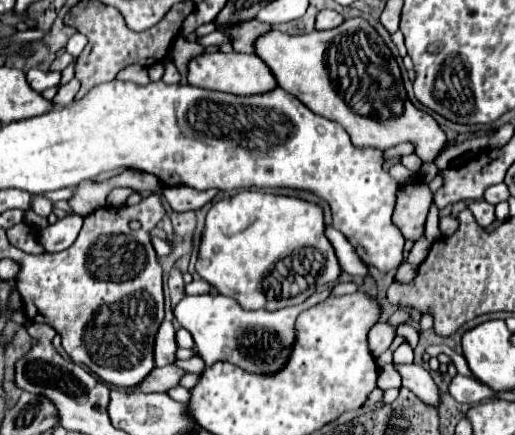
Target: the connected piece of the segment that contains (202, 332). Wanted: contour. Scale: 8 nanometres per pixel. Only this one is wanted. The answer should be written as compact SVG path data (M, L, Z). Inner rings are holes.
M326 287L324 291L320 293L316 291L314 295L310 295L302 305L284 307L278 311L265 309L248 311L242 309L238 301L224 295L186 295L174 305L174 317L186 331L192 333L196 351L200 353L206 365L212 365L214 361L230 361L242 365L242 369L250 373L272 373L274 369L280 369L282 361L286 361L290 355L290 345L294 341L294 321L298 313L330 297L330 291L332 287ZM256 331L270 333L274 341L268 347L254 345L254 351L250 351L246 345L240 343L240 337L246 337L248 333L256 333Z

